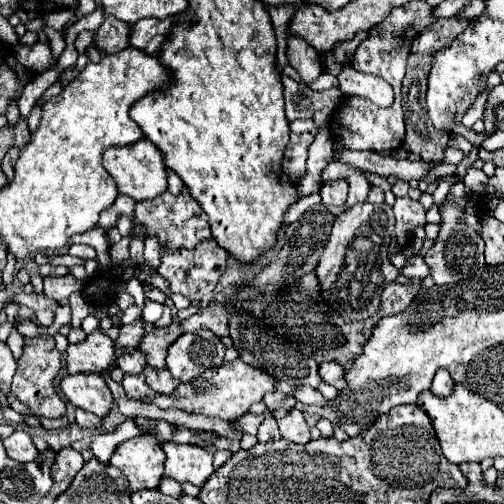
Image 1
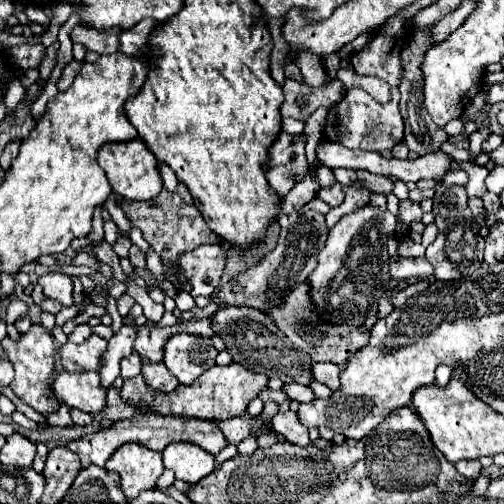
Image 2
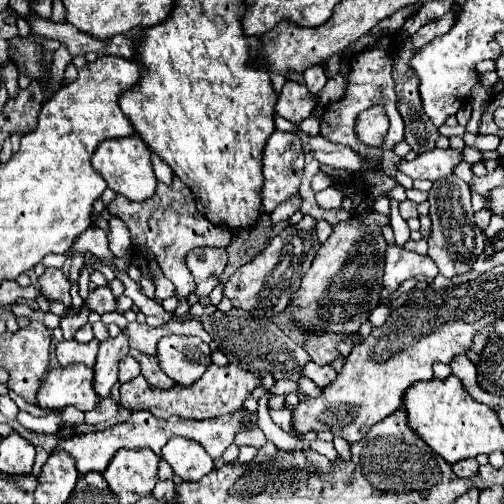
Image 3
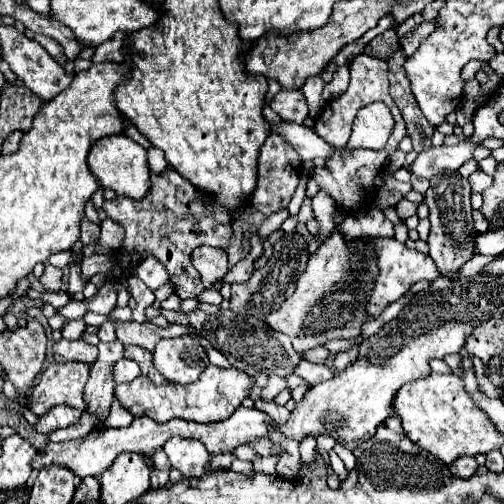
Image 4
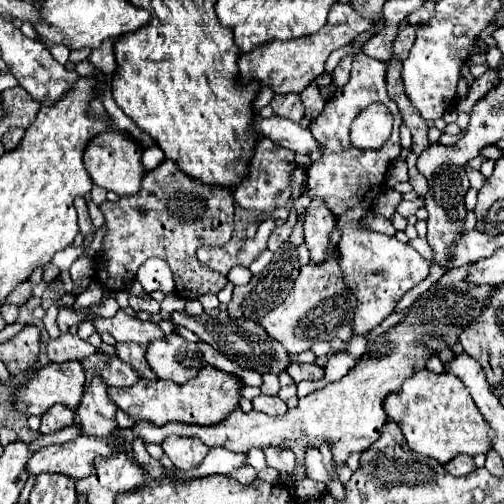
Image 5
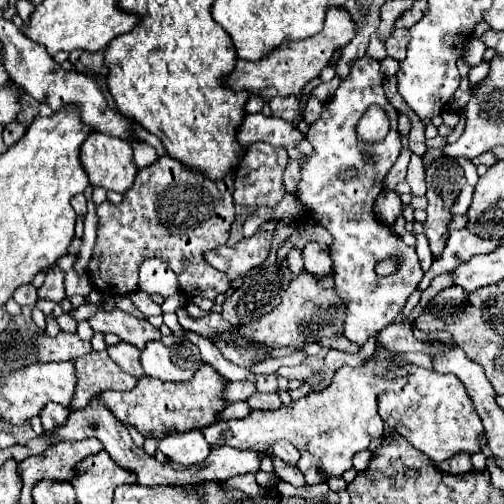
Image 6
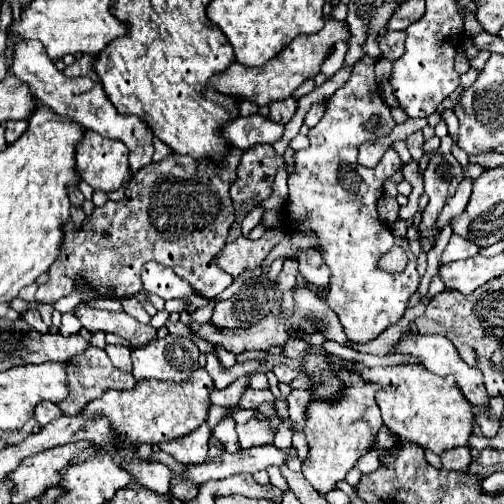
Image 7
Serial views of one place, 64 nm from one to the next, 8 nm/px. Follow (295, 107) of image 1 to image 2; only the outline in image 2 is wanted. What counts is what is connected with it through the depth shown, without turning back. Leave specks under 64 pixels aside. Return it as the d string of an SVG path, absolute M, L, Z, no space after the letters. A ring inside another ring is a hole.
M286 78L282 92L284 92L284 102L280 106L280 114L304 122L316 108L320 106L330 108L338 104L344 98L346 90L338 78L330 80L328 86L322 88L310 88L306 82L296 82Z

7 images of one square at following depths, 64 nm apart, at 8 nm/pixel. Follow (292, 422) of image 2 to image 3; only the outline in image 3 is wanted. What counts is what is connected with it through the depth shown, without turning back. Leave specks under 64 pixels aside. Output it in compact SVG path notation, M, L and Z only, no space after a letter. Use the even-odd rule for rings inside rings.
M270 408L270 416L272 416L272 420L280 426L280 428L284 428L284 430L288 430L292 424L290 424L290 420L292 420L292 412L288 410L288 408L280 408L280 410L274 410L274 408Z

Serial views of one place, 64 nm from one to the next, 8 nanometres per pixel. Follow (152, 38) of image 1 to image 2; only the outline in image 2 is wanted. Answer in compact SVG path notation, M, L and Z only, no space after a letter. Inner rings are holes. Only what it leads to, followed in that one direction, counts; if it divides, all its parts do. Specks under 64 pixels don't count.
M142 20L132 30L126 30L120 34L120 52L126 56L146 56L146 46L150 32L156 28L154 20Z

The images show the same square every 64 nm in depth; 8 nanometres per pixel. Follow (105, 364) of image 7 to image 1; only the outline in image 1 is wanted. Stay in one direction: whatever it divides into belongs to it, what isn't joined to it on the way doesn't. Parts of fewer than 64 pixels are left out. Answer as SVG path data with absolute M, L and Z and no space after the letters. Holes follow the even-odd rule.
M132 350L118 358L118 366L124 374L140 374L146 366L146 356L140 350Z

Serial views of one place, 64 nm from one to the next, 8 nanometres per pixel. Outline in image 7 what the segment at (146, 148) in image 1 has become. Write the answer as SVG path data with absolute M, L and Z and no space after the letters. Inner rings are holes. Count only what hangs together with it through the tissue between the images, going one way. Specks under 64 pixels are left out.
M86 130L76 146L76 172L94 190L118 190L132 178L128 148L122 142Z

